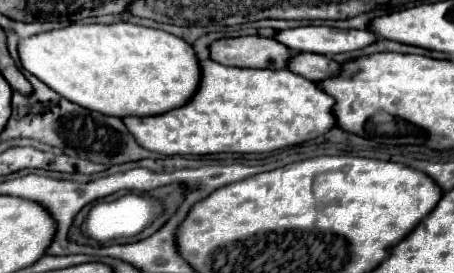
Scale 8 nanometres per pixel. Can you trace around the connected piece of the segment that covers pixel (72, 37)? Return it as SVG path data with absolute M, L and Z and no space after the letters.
M123 21L88 25L72 22L62 29L26 37L18 43L18 57L26 71L46 83L52 91L68 97L68 101L76 101L76 105L84 105L86 109L96 109L100 113L112 113L114 117L146 117L176 109L176 105L184 105L184 101L188 101L188 93L192 93L192 89L196 89L196 81L200 81L200 69L196 69L198 59L192 45L166 31Z

